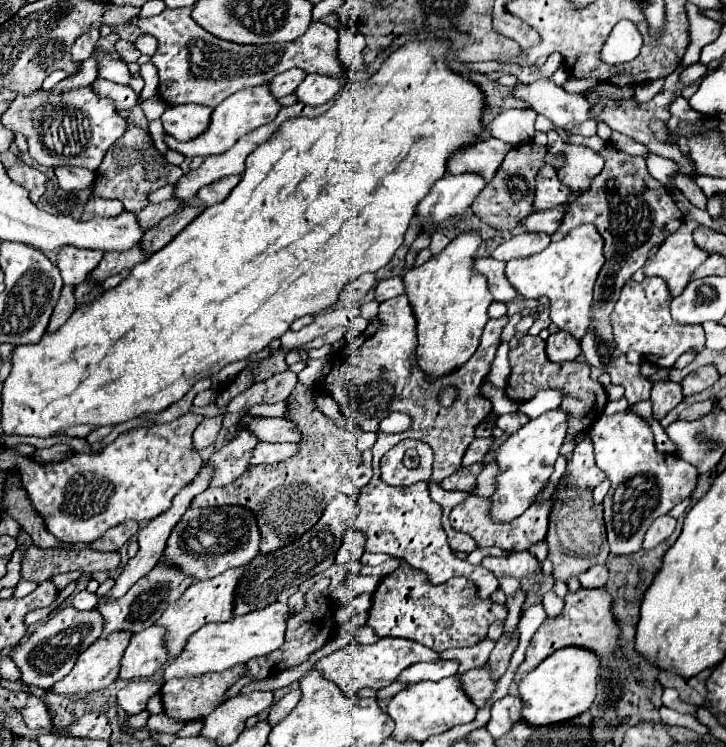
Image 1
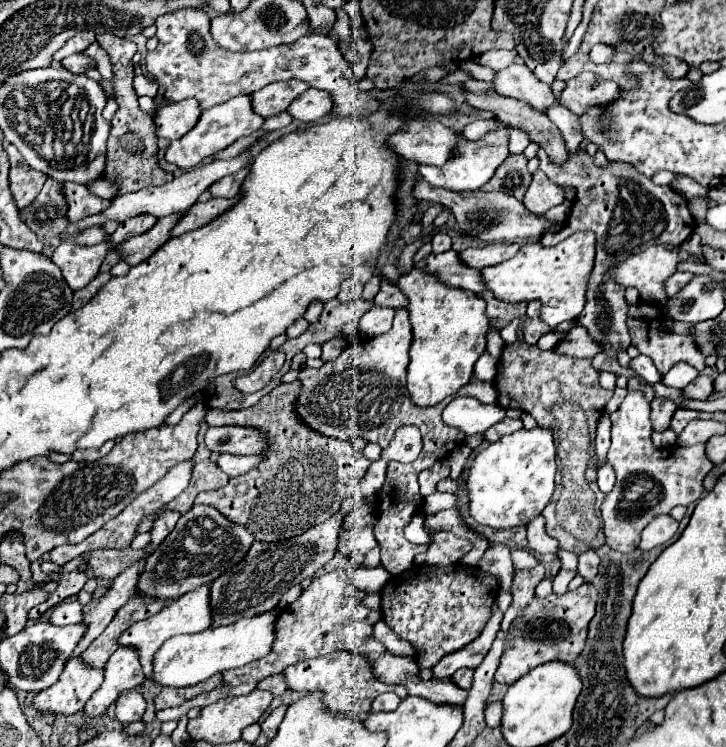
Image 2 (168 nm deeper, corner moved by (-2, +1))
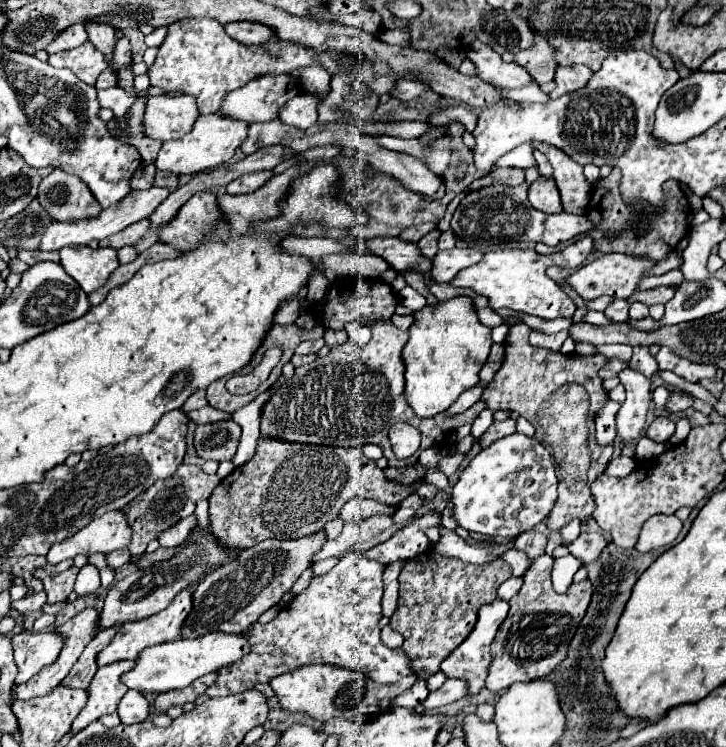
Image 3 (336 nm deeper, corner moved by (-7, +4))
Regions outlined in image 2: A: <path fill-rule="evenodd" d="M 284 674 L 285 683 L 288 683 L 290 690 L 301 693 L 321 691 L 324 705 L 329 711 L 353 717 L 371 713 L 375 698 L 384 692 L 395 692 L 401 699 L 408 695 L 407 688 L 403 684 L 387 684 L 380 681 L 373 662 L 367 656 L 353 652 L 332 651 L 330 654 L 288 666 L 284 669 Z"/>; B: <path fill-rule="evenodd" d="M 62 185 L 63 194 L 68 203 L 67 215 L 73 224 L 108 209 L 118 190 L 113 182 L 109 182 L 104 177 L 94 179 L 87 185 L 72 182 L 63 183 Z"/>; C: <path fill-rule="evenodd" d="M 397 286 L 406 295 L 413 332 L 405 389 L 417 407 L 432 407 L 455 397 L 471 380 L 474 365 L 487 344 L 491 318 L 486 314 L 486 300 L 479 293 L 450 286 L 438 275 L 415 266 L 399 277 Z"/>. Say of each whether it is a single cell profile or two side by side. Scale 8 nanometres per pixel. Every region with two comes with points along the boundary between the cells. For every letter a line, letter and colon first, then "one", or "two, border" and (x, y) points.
A: one
B: two, border (84, 187), (92, 193), (110, 200)
C: one

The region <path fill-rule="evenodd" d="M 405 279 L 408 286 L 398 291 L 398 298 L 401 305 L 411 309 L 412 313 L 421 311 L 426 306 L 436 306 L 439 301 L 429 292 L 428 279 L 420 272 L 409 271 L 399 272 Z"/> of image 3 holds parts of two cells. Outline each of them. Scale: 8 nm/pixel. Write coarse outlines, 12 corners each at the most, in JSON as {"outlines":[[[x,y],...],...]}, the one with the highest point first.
{"outlines":[[[417,271],[399,274],[408,286],[425,297],[426,306],[436,306],[436,297],[429,292],[428,279]],[[412,286],[398,291],[401,305],[412,313],[426,307],[426,299]]]}

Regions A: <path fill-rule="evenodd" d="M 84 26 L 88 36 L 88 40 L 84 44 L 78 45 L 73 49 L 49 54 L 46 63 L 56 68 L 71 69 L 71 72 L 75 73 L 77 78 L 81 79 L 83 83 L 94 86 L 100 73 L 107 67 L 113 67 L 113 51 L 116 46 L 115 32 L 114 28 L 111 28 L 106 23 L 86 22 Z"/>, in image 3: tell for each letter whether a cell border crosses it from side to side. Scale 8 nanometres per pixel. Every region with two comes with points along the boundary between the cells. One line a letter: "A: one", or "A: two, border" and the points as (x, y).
A: two, border (88, 40), (105, 55), (108, 66)

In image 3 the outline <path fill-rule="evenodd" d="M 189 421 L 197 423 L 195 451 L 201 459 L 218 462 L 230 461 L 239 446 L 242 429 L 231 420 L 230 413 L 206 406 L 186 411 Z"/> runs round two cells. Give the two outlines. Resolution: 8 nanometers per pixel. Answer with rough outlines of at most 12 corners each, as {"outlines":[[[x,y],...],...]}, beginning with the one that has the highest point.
{"outlines":[[[206,406],[186,411],[197,425],[231,419],[230,413]],[[231,419],[197,425],[201,459],[230,461],[242,429]]]}

